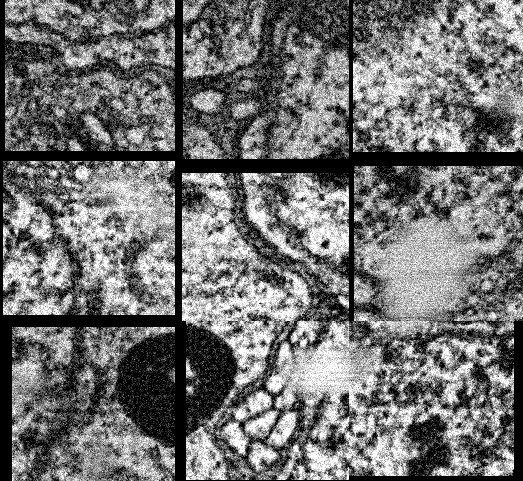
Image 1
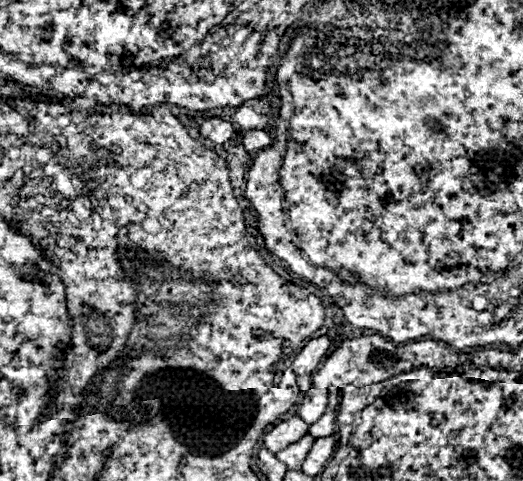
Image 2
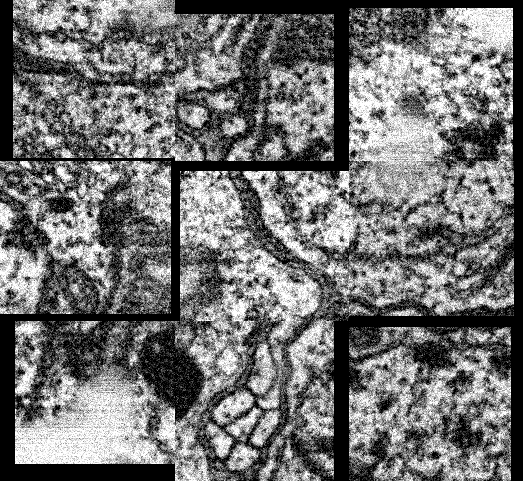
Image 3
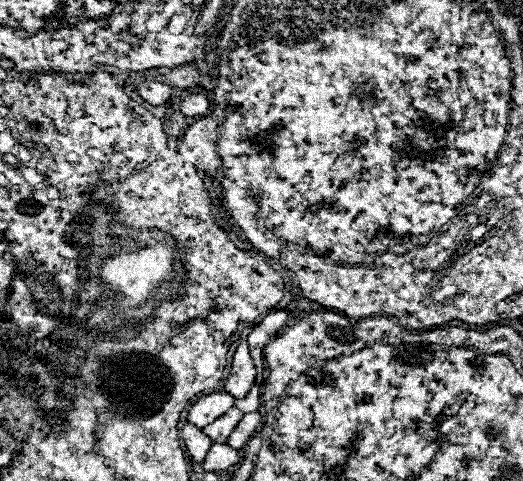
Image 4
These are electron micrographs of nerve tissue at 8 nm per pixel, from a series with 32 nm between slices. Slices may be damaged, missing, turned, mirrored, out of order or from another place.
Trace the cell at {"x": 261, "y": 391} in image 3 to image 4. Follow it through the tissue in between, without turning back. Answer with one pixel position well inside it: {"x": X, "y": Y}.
{"x": 243, "y": 374}

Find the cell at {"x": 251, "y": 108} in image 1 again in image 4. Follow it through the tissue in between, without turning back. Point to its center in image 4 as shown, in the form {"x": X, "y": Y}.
{"x": 198, "y": 105}

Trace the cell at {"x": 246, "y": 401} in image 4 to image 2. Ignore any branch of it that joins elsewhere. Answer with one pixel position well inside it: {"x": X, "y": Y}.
{"x": 325, "y": 428}

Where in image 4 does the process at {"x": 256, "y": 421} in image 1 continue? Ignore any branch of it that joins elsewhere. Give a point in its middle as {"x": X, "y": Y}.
{"x": 220, "y": 430}

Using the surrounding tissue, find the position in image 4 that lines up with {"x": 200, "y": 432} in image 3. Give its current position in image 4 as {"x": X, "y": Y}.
{"x": 176, "y": 433}

